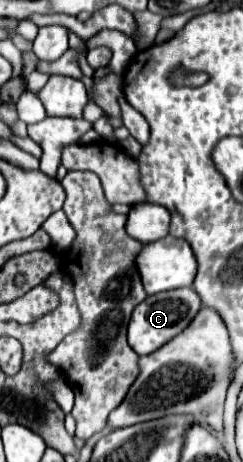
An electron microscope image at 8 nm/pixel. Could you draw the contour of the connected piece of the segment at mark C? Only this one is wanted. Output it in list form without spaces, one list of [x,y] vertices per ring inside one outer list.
[[[179,288],[179,290],[147,296],[139,306],[135,306],[135,310],[131,314],[129,332],[127,332],[129,346],[139,356],[155,352],[165,342],[169,342],[173,336],[183,332],[189,326],[189,322],[195,318],[195,314],[199,312],[199,308],[201,308],[201,300],[193,288]]]

